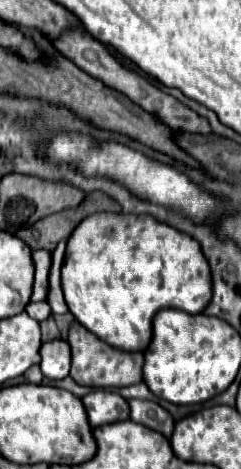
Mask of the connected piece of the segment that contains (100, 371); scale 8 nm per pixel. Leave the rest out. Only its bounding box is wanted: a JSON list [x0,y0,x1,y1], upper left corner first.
[69,322,143,388]

